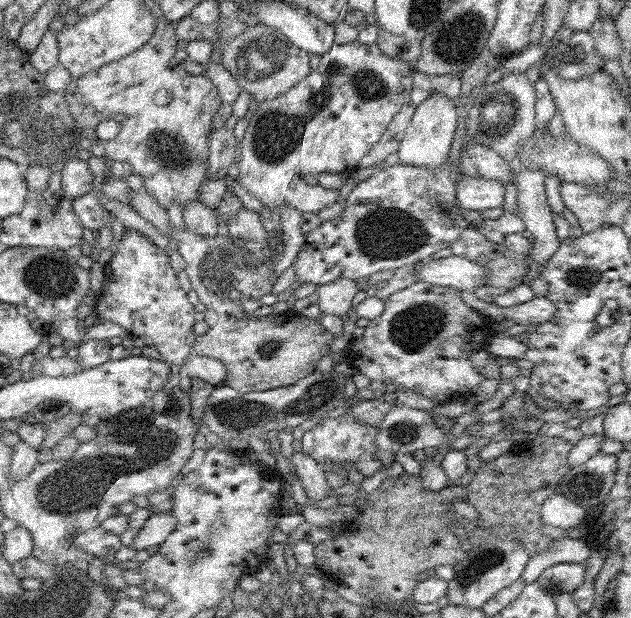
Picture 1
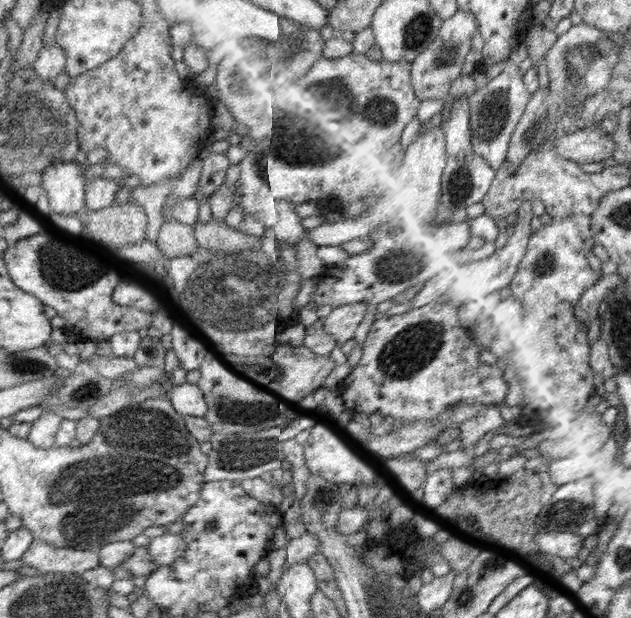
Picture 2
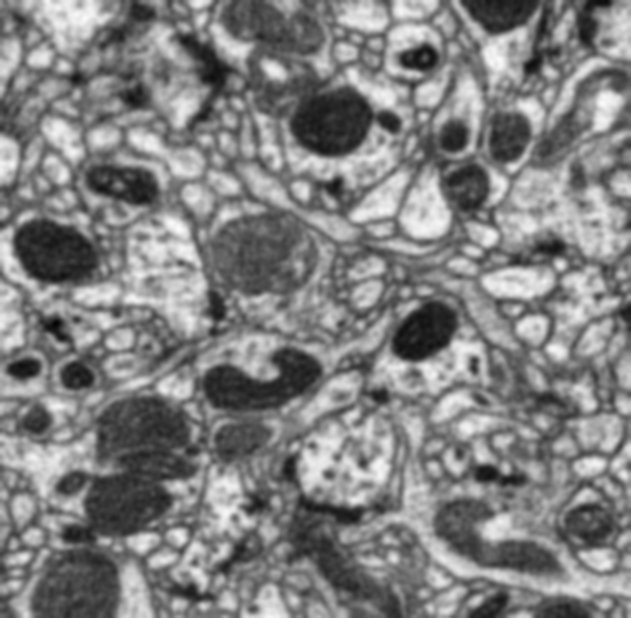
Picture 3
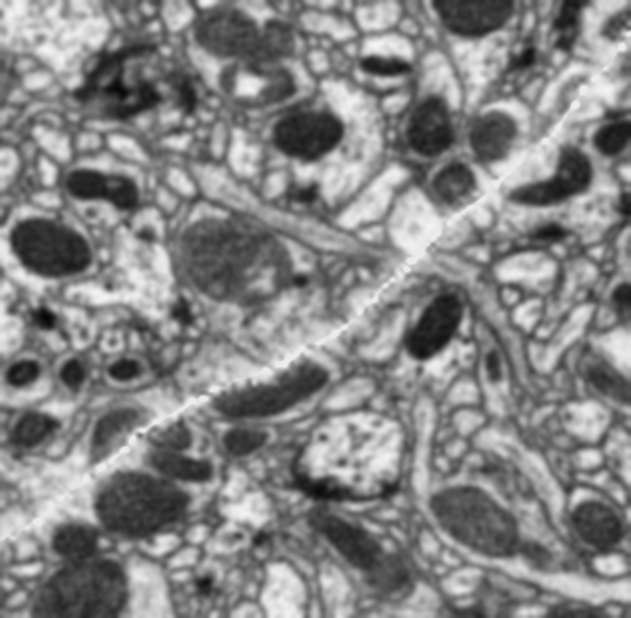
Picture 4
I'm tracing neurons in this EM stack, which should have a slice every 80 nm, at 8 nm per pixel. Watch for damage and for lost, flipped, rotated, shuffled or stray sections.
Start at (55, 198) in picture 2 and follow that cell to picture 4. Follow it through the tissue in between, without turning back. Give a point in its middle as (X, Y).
(56, 143)

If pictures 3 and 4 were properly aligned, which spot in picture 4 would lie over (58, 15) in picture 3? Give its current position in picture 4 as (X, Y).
(51, 37)

